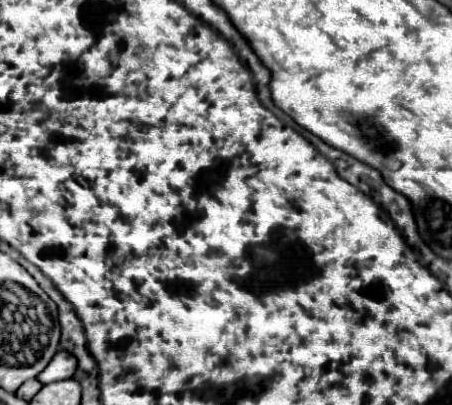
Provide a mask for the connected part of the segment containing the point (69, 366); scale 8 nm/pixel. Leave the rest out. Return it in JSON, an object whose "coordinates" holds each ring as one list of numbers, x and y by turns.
{"coordinates":[[58,351,54,355,54,359,48,363,48,367,42,371,42,375,38,375,36,379,46,385,46,383,54,383,54,381,62,381,62,379,70,379,76,371,76,359,74,355,70,355,68,351]]}

